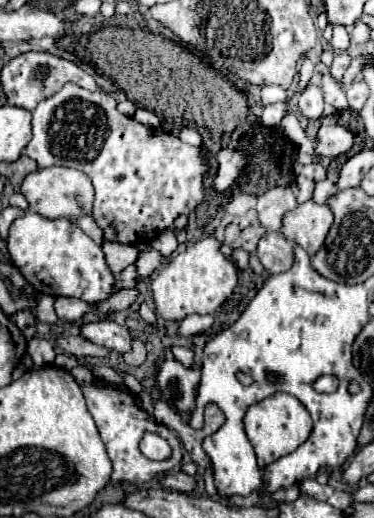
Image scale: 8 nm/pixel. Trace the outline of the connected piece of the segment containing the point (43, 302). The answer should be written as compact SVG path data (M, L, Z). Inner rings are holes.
M49 295L41 297L41 299L39 299L39 305L37 305L37 309L35 309L35 317L37 317L39 321L49 323L49 325L57 323L57 315L55 315L53 303L55 303L55 297L49 297Z

